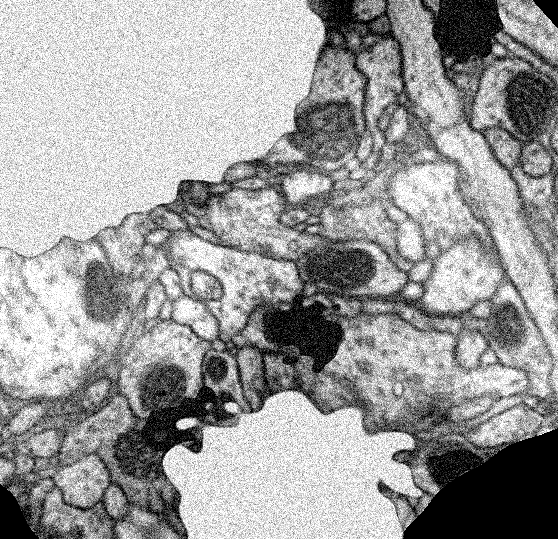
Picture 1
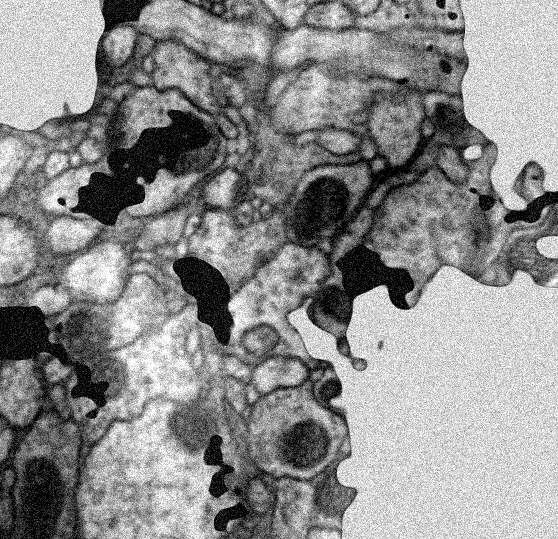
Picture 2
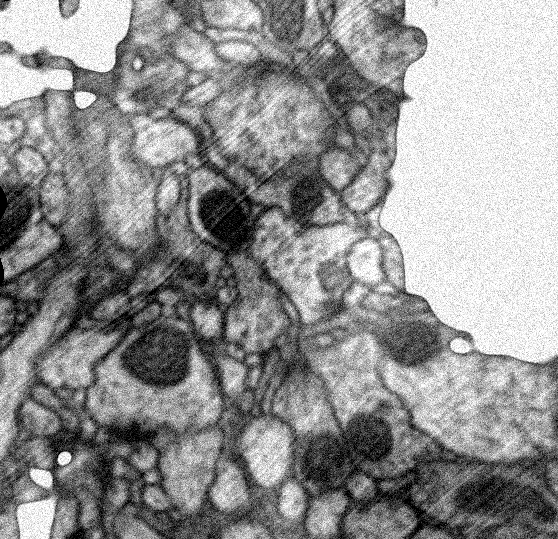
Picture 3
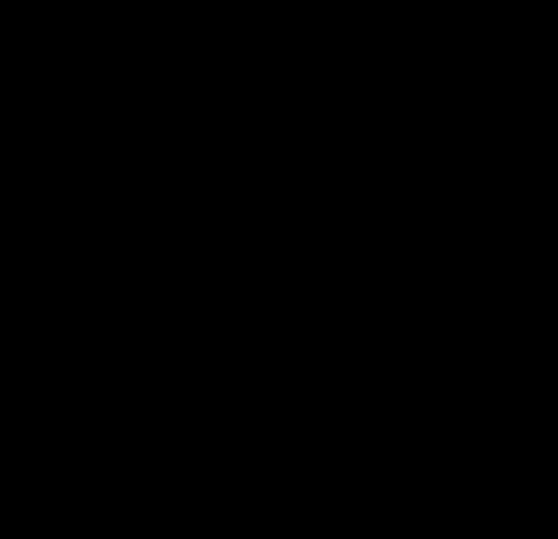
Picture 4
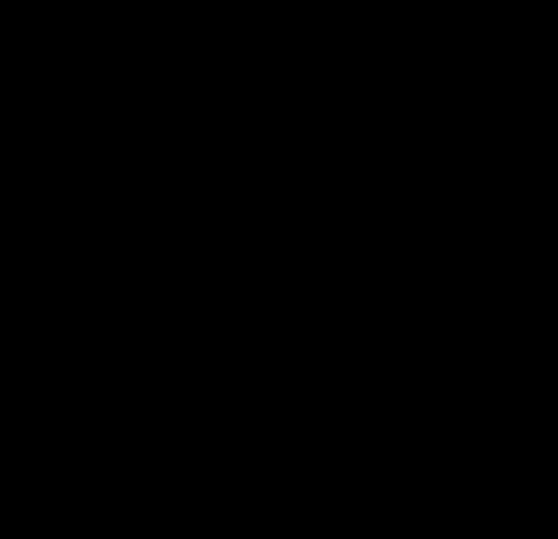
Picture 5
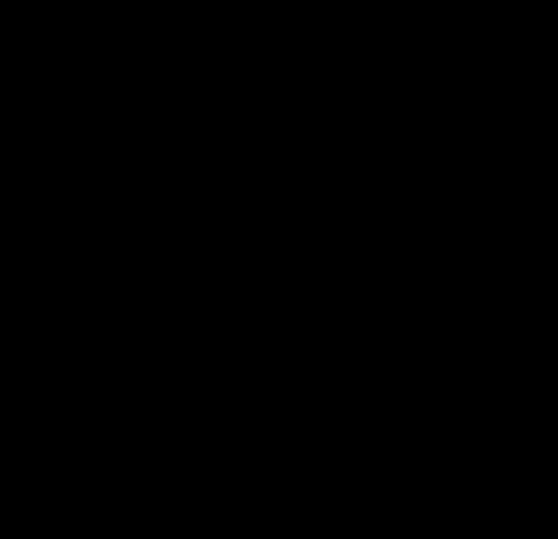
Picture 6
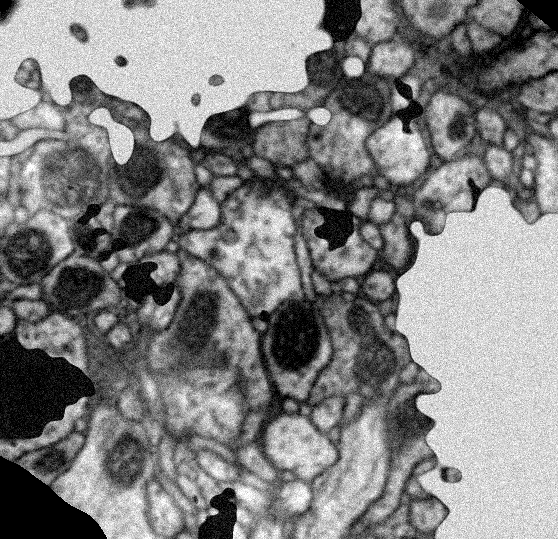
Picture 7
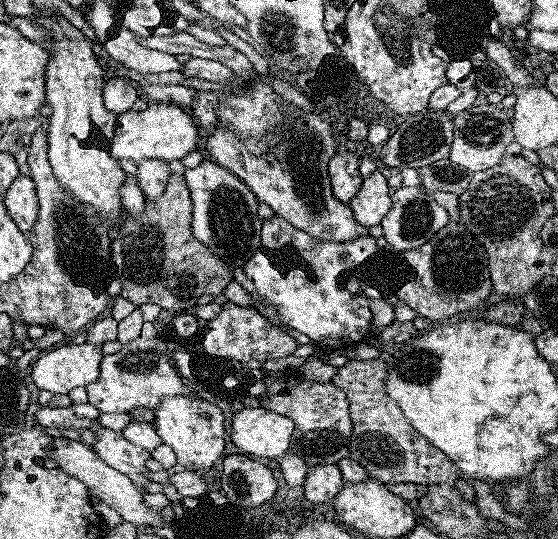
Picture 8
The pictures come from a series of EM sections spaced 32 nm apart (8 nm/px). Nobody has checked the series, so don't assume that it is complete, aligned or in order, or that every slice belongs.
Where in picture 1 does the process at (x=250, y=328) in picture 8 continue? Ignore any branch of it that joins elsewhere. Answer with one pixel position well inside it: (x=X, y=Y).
(x=241, y=220)

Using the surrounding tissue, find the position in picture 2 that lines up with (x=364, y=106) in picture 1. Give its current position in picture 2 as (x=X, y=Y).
(x=196, y=105)

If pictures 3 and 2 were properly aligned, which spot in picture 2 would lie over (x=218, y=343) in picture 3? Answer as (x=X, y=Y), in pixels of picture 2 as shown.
(x=200, y=203)

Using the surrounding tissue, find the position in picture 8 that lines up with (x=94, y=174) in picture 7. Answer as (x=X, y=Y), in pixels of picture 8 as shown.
(x=488, y=224)

